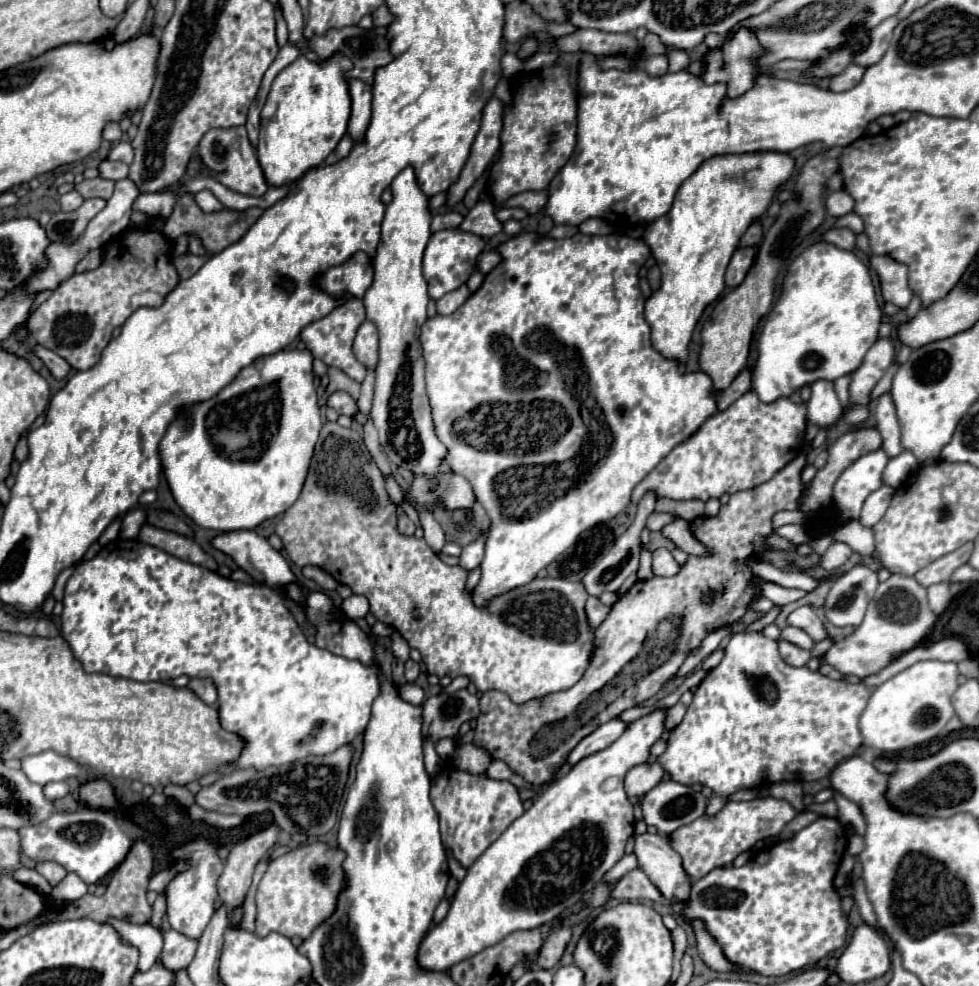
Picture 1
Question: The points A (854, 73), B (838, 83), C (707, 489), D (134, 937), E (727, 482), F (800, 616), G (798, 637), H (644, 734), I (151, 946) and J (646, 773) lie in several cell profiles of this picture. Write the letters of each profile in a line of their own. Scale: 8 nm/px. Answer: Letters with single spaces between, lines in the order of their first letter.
A B
C E
D I
F
G
H
J

